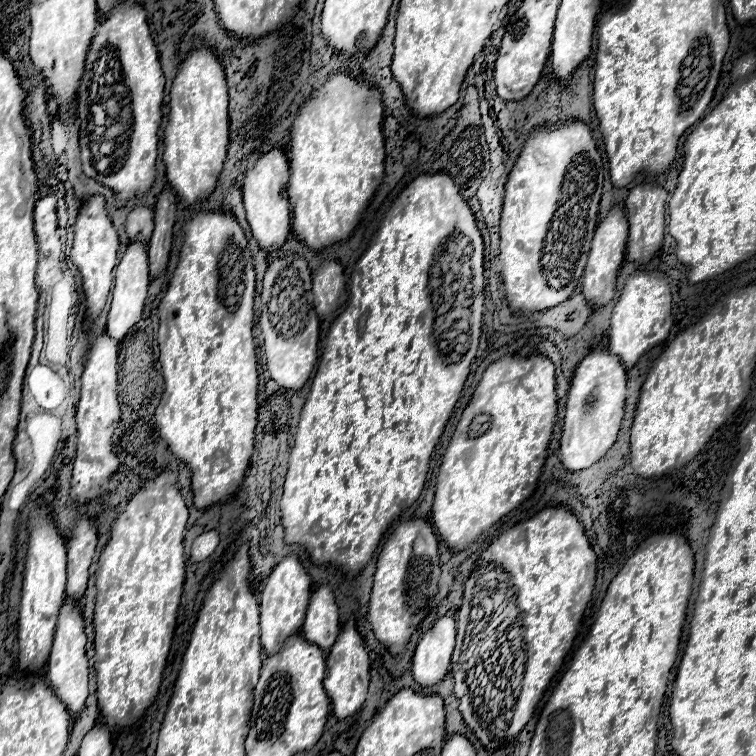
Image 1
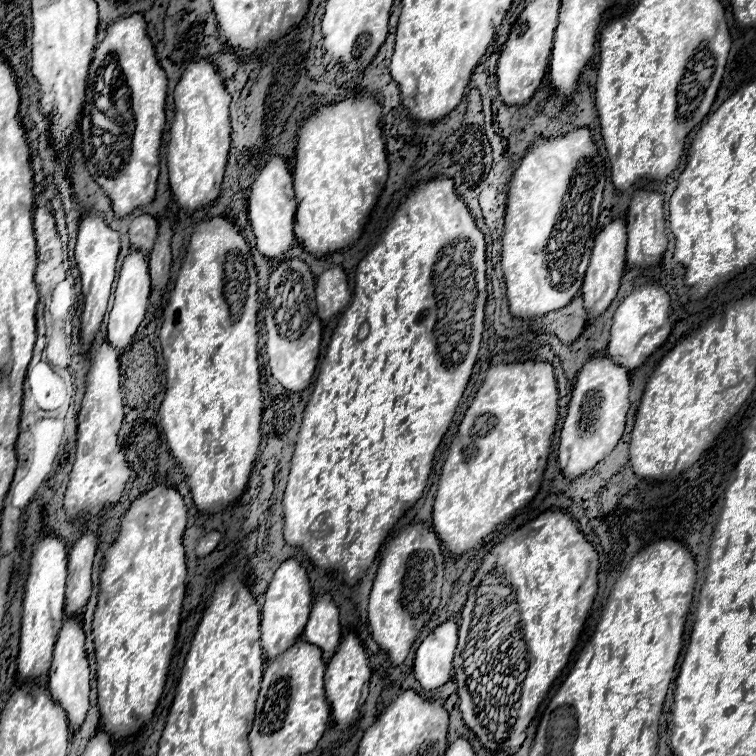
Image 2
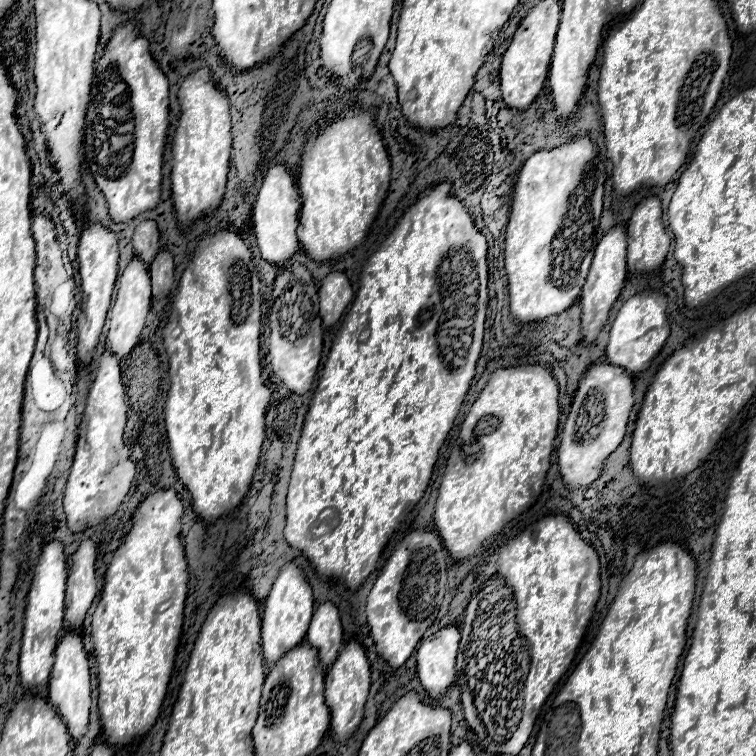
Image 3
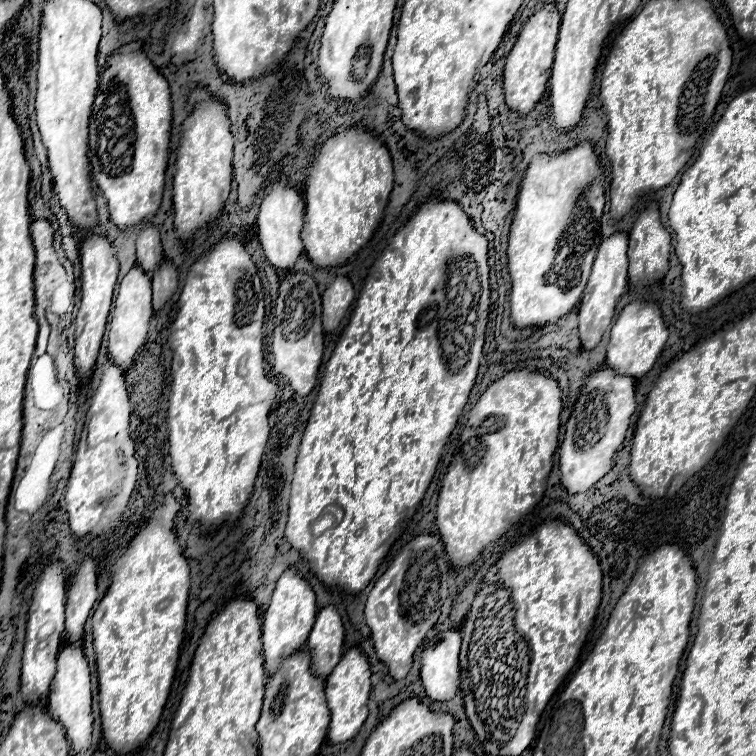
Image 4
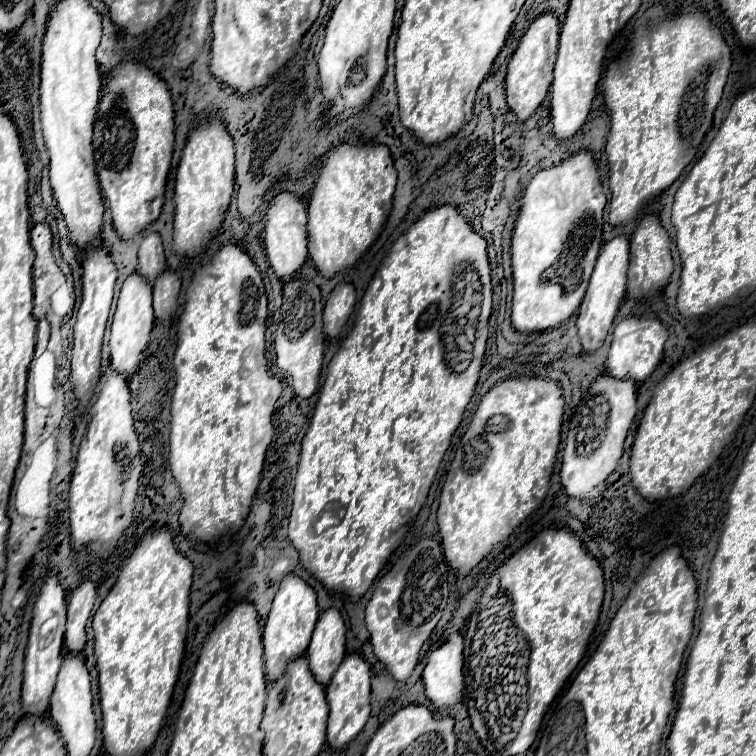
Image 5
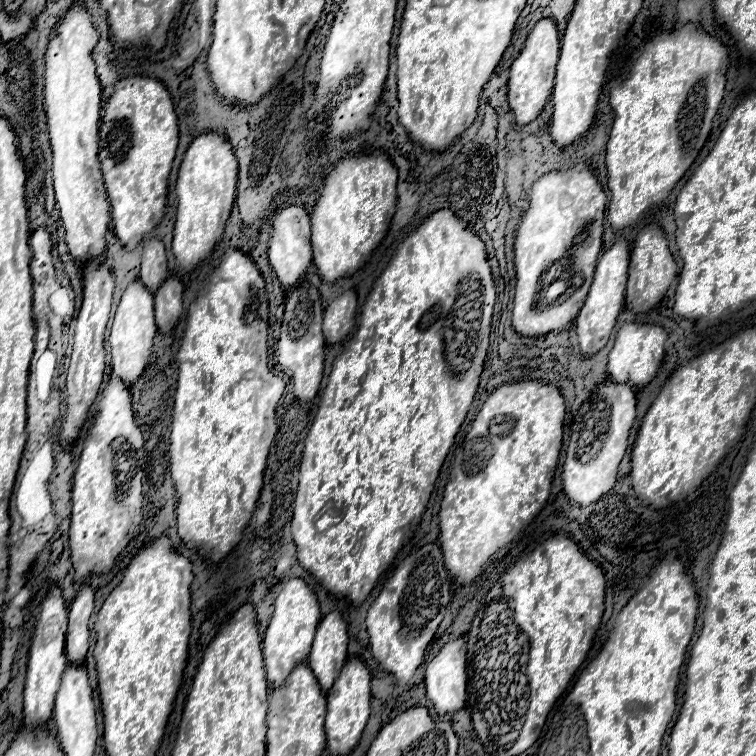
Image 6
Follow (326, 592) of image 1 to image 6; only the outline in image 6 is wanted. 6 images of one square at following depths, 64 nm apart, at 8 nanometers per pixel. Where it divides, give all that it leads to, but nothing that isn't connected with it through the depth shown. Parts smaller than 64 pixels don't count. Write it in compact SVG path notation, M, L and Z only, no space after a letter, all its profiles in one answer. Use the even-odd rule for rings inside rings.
M334 610L320 620L308 656L308 664L324 692L330 690L334 678L340 674L346 662L346 648L348 648L346 622L342 620L342 614Z

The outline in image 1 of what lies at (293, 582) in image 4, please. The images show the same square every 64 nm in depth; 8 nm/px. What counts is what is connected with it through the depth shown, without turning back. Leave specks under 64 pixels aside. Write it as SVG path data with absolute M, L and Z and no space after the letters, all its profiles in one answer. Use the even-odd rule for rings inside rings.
M294 554L286 556L282 562L276 564L276 568L266 580L266 586L262 590L262 602L260 602L260 628L262 628L260 642L266 654L274 654L274 650L278 650L278 646L282 646L282 642L290 634L300 632L310 594L312 594L310 576L306 574L306 570L302 568L300 560Z

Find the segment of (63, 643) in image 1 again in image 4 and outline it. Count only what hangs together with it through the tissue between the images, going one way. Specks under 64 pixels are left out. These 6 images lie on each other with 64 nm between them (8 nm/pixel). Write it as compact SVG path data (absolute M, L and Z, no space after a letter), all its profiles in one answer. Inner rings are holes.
M64 642L64 646L58 652L58 666L56 666L56 676L52 680L48 694L48 712L52 714L54 720L62 722L66 730L66 738L70 742L72 754L84 752L90 746L90 732L92 732L92 692L90 692L90 670L88 662L84 656L84 650L80 644L74 642Z

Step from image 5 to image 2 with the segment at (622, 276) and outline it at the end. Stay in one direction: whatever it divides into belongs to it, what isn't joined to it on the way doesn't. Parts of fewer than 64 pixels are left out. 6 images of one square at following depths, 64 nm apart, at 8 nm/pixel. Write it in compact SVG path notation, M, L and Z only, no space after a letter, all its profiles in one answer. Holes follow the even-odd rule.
M616 218L596 234L594 248L592 248L592 258L590 258L586 276L584 276L582 296L584 296L584 302L586 302L588 322L594 322L610 306L610 302L616 298L624 266L626 266L626 222Z

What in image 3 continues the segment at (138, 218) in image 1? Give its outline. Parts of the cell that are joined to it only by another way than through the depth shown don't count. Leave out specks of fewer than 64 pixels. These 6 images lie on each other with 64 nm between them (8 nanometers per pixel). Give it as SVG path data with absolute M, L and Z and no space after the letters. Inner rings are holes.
M142 220L134 228L132 244L134 244L136 256L142 258L146 262L146 266L150 266L150 262L154 260L154 254L160 248L160 232L158 232L156 222L154 220Z

